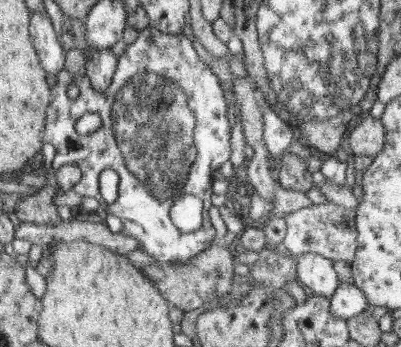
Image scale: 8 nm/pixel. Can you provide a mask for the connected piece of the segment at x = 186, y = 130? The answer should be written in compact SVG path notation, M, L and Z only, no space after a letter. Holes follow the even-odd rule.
M152 25L140 30L138 32L137 39L127 46L124 53L117 60L118 64L116 65L116 73L112 77L112 84L103 92L98 92L96 90L96 86L92 85L92 82L88 78L87 74L76 75L62 69L62 71L57 75L57 83L52 89L53 99L51 112L53 113L53 118L46 123L44 131L45 143L51 143L56 150L55 159L53 159L49 170L54 171L61 169L61 167L65 167L65 165L75 165L82 172L83 177L81 181L73 187L73 189L69 189L66 193L59 191L57 197L55 197L55 200L53 201L59 209L63 206L72 208L74 206L81 205L84 196L93 197L99 202L100 206L105 209L107 214L111 214L121 220L121 225L123 226L121 232L129 237L132 237L133 239L136 239L140 243L140 250L153 257L157 265L163 266L171 263L175 263L175 265L179 263L186 263L186 261L189 261L192 257L195 257L198 253L201 253L202 250L205 250L206 247L210 245L210 241L214 241L215 239L216 230L209 219L209 210L212 206L211 197L213 195L211 191L211 183L213 182L211 173L216 170L219 171L221 165L226 163L226 161L230 159L231 155L231 125L228 118L228 101L226 100L226 93L222 88L220 79L212 72L210 66L198 56L194 45L191 45L187 39L181 39L181 37L179 37L179 41L177 41L177 43L171 43L171 34L163 33ZM72 83L77 85L80 91L76 99L70 98L67 93L68 87ZM89 112L99 113L102 119L102 124L94 132L86 135L80 135L75 130L75 123L77 123L77 119L84 113ZM105 169L112 169L119 175L119 197L112 205L107 204L102 199L99 189L99 177L101 173L105 173ZM185 194L195 194L199 197L199 199L201 199L201 201L203 201L202 215L204 219L202 220L201 228L196 229L191 233L181 231L172 223L172 220L170 219L170 209L173 207L173 203L175 203L177 199L181 199L181 197Z

